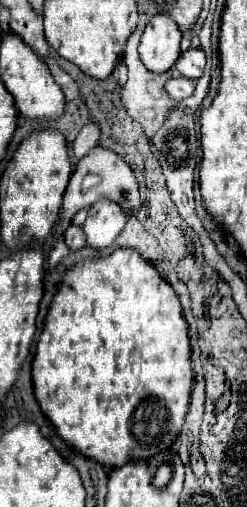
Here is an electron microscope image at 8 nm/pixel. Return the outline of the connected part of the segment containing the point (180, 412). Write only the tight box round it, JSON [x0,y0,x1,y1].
[31,248,193,468]

